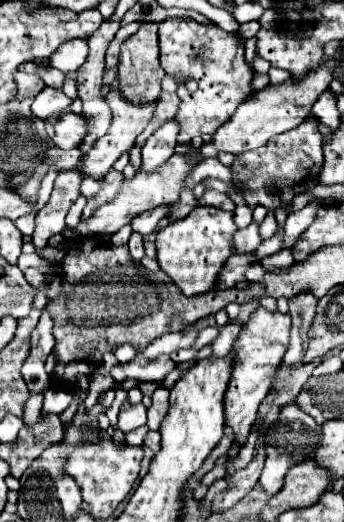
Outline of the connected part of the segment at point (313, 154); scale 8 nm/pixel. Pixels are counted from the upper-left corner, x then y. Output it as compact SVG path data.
M309 116L307 122L279 134L268 146L261 146L245 154L237 154L235 162L231 164L233 184L241 188L277 188L277 186L295 186L309 176L315 178L323 164L321 144L323 140L317 130L317 120Z

